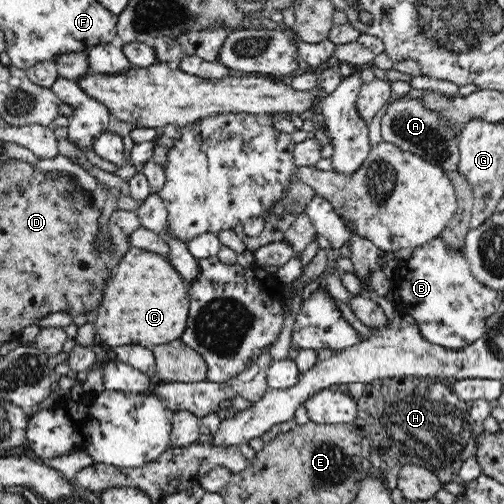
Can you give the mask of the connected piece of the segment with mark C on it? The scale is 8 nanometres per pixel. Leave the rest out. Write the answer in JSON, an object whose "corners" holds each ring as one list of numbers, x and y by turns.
{"corners":[[131,247,116,264,115,271,105,283,102,302,98,304,94,320,97,338,109,347,139,345,148,348,181,339,186,328,190,297,185,278,160,254]]}

